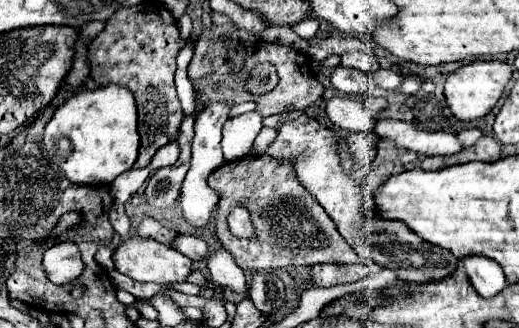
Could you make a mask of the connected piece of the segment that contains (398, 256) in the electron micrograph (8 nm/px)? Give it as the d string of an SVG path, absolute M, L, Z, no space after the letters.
M301 115L293 121L281 123L277 127L277 137L275 141L265 149L265 153L259 155L267 155L273 159L281 159L281 161L291 161L293 169L297 173L297 179L303 187L307 187L307 191L317 199L317 203L327 211L329 217L333 217L339 233L345 237L345 241L363 257L373 259L377 265L381 267L389 267L397 273L399 281L407 281L407 283L427 283L427 281L437 281L437 279L445 279L445 275L451 275L457 267L457 257L453 257L447 249L443 247L433 247L429 243L425 243L421 237L417 237L413 231L409 231L403 223L393 223L393 221L381 221L375 213L373 207L369 203L369 195L363 195L359 191L359 187L343 173L343 169L339 167L339 147L337 147L337 137L335 131L325 127L323 123L319 123L317 119L309 117L309 115Z

